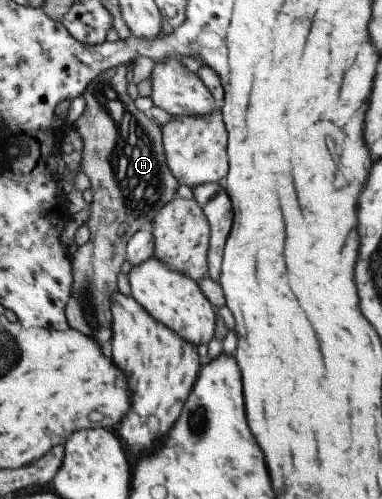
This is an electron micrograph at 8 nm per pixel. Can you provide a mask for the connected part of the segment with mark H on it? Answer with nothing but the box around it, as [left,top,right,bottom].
[64,64,179,355]

